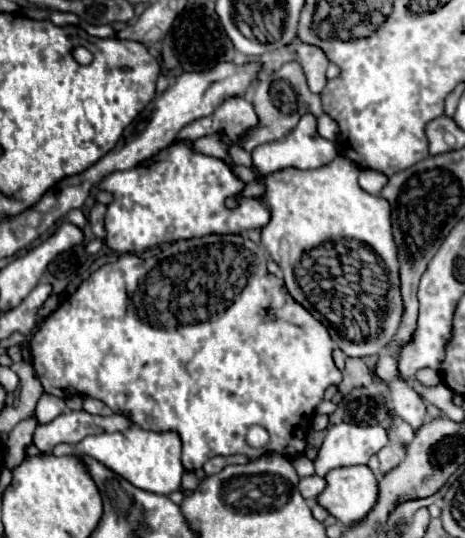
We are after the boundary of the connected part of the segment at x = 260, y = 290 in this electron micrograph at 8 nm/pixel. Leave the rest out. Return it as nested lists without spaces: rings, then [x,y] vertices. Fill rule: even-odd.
[[[205,235],[199,239],[175,241],[161,251],[155,267],[149,267],[137,255],[123,255],[115,265],[111,265],[111,271],[105,271],[105,267],[99,267],[89,279],[85,279],[79,285],[79,289],[69,297],[69,301],[59,305],[59,309],[55,309],[45,319],[45,323],[29,343],[33,353],[33,367],[35,367],[35,373],[39,369],[37,375],[41,379],[45,393],[63,397],[63,399],[71,395],[87,395],[103,401],[115,413],[127,411],[133,423],[139,425],[141,429],[149,429],[157,433],[175,431],[183,443],[183,467],[187,471],[201,469],[205,461],[217,455],[229,457],[235,453],[243,453],[243,455],[249,455],[251,459],[257,459],[269,451],[281,453],[285,457],[301,455],[305,449],[305,435],[309,431],[315,407],[323,401],[323,393],[327,391],[327,387],[341,383],[341,371],[337,369],[331,357],[335,343],[329,337],[329,331],[307,309],[303,309],[299,303],[295,303],[295,299],[291,299],[283,279],[277,279],[275,275],[267,273],[265,253],[261,251],[261,247],[249,239],[243,239],[241,235]],[[237,279],[247,279],[239,293],[237,293]],[[251,425],[261,425],[267,429],[269,443],[265,445],[265,449],[251,449],[247,445],[245,435]]]

